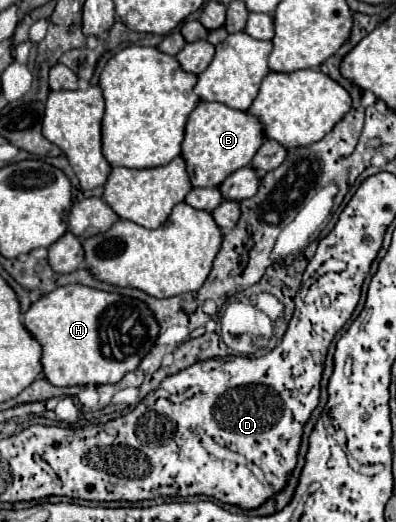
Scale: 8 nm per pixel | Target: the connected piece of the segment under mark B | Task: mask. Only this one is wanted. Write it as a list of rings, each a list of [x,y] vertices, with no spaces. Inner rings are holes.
[[[199,102],[187,118],[185,138],[181,142],[181,158],[185,160],[191,186],[219,186],[229,174],[251,164],[261,142],[261,126],[249,114],[219,102]]]

